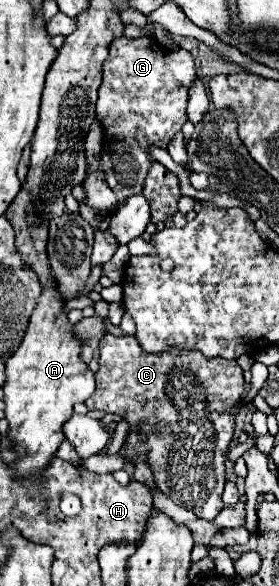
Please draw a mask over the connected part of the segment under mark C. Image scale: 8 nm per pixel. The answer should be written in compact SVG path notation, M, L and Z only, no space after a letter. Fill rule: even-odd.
M107 335L99 345L99 353L99 371L95 373L97 389L85 401L85 405L89 409L115 413L127 419L131 431L127 435L125 459L135 463L137 455L145 453L147 463L153 469L155 483L163 495L193 511L201 519L215 519L223 509L221 493L225 487L225 461L235 427L235 415L229 413L229 409L235 407L245 393L243 369L237 365L237 361L227 361L221 357L209 359L201 351L173 347L157 355L147 353L141 349L135 335ZM135 427L141 427L141 433L135 433Z

